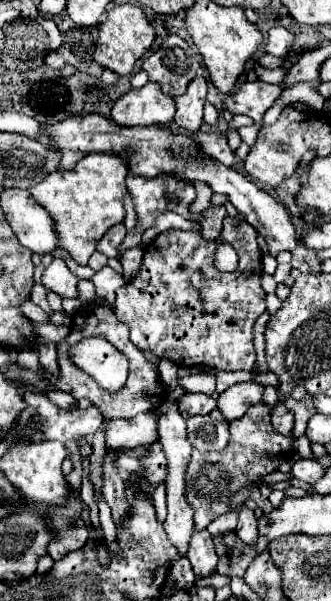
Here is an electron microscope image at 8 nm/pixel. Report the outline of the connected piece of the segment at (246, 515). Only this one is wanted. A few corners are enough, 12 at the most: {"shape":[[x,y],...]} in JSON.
{"shape":[[242,508],[236,536],[246,546],[258,540],[254,510]]}

